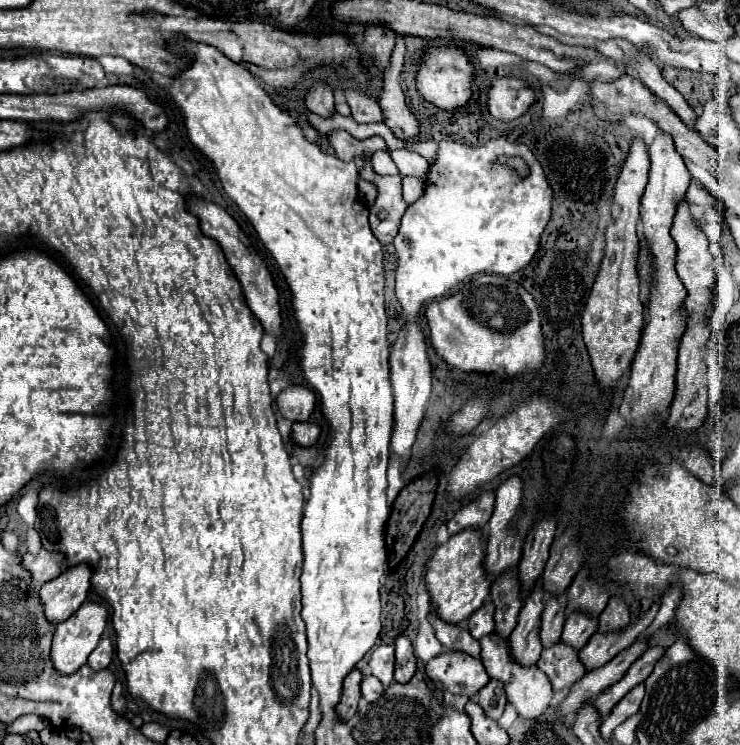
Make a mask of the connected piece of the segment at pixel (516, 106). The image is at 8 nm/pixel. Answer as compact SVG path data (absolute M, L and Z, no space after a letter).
M499 78L489 92L489 112L497 120L515 120L533 104L535 94L527 82L517 78Z

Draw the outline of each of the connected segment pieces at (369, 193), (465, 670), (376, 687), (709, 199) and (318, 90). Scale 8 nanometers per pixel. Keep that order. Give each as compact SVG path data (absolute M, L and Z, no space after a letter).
M359 180L359 192L361 192L361 196L363 196L365 204L367 204L367 206L373 206L375 196L377 196L375 186L373 186L371 182L367 182L367 180Z
M443 652L429 660L425 668L433 682L441 682L451 694L465 694L469 698L489 682L481 660L461 652Z
M365 674L363 684L361 684L361 692L363 692L363 698L365 698L367 702L375 702L375 700L385 692L385 688L383 688L383 684L381 684L375 676Z
M691 184L687 190L687 202L695 202L699 206L715 206L716 209L724 209L723 204L719 200L715 200L705 188L701 188L699 184Z
M315 84L313 90L307 94L307 108L309 112L321 118L331 118L335 114L335 102L333 102L331 88L325 84Z

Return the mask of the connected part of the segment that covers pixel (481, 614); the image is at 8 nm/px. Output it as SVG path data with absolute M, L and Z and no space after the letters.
M489 602L489 604L485 604L485 606L481 606L471 618L469 618L469 632L471 632L471 636L473 638L483 638L483 636L487 636L487 634L491 634L493 632L493 628L495 628L495 622L493 622L493 604Z

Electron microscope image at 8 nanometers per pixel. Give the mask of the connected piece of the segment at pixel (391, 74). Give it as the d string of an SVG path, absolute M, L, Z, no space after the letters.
M399 34L397 44L391 52L391 68L387 68L387 72L385 72L385 84L383 84L383 94L381 94L379 106L383 108L385 124L395 132L395 136L401 140L411 140L417 136L419 130L417 130L417 120L409 112L403 90L399 86L399 72L403 68L405 54L407 54L405 40Z

